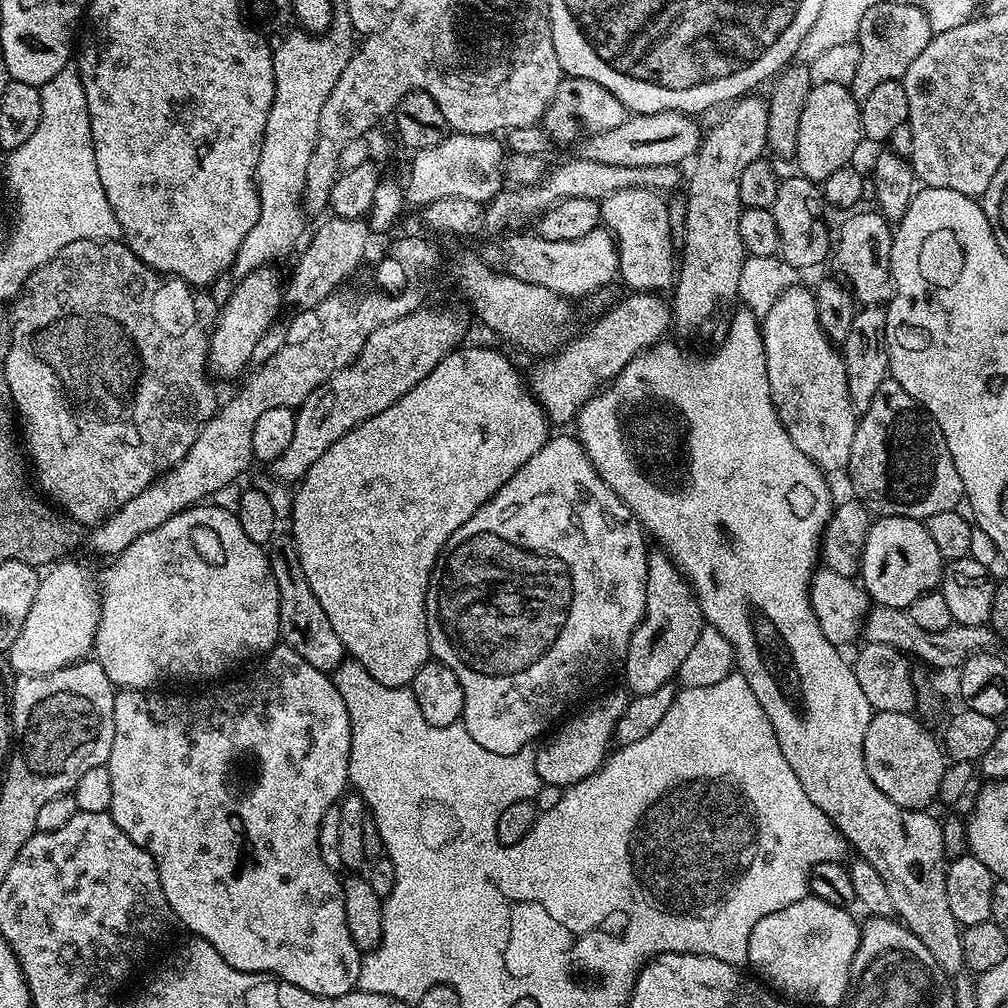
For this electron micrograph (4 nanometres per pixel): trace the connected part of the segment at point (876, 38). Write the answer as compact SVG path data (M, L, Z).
M882 2L866 10L866 14L862 14L862 22L855 38L855 43L860 44L860 57L856 60L856 69L852 72L852 80L850 79L854 99L859 102L870 98L871 92L881 82L903 81L906 70L910 70L910 62L914 62L914 58L918 58L918 54L926 50L933 35L924 13L919 8L913 8L911 3Z

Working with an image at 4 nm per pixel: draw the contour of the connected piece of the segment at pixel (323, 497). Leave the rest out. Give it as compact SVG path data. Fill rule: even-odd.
M457 347L455 352L442 358L442 362L438 362L438 366L434 366L434 370L430 370L430 374L426 374L418 386L398 398L394 406L382 410L382 414L374 414L374 418L362 421L357 428L351 428L342 438L338 438L338 442L334 442L330 450L326 450L326 454L322 454L322 458L310 466L292 497L290 523L292 536L296 539L296 556L304 571L303 583L308 584L310 590L314 590L314 598L322 602L322 610L326 610L326 618L330 618L334 634L342 638L345 653L357 660L375 680L391 688L411 685L414 674L418 674L420 667L430 659L426 622L428 579L432 576L438 554L446 546L450 534L465 524L499 488L506 486L516 471L526 466L526 462L530 462L530 458L534 458L534 454L538 454L538 450L542 450L542 446L550 439L548 417L526 387L525 381L520 381L519 370L502 353L495 352L492 348L464 347Z

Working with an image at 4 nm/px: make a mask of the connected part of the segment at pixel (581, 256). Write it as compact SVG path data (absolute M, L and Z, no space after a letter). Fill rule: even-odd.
M602 226L573 241L550 242L532 232L510 232L504 235L508 236L490 240L479 248L478 255L483 263L496 272L545 286L565 298L588 294L606 285L612 278L615 279L619 273L615 238Z

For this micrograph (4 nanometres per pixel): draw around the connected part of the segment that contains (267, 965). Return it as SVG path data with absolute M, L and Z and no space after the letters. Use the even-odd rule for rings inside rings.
M277 643L260 662L260 668L254 669L249 676L232 680L229 684L217 683L205 687L208 688L205 692L196 692L193 696L167 696L161 690L117 691L114 698L114 746L110 746L107 763L110 786L114 790L110 814L118 827L135 844L147 848L154 858L173 917L179 923L181 920L192 931L193 937L210 942L226 963L243 972L279 976L310 994L344 996L356 988L362 954L354 946L354 938L350 938L350 929L346 927L341 877L332 872L326 862L322 862L322 854L318 850L318 830L322 826L322 818L326 818L326 810L337 807L350 784L348 763L352 749L352 720L346 714L346 702L342 702L342 694L338 694L335 679L329 673L314 670L302 654L287 644Z

